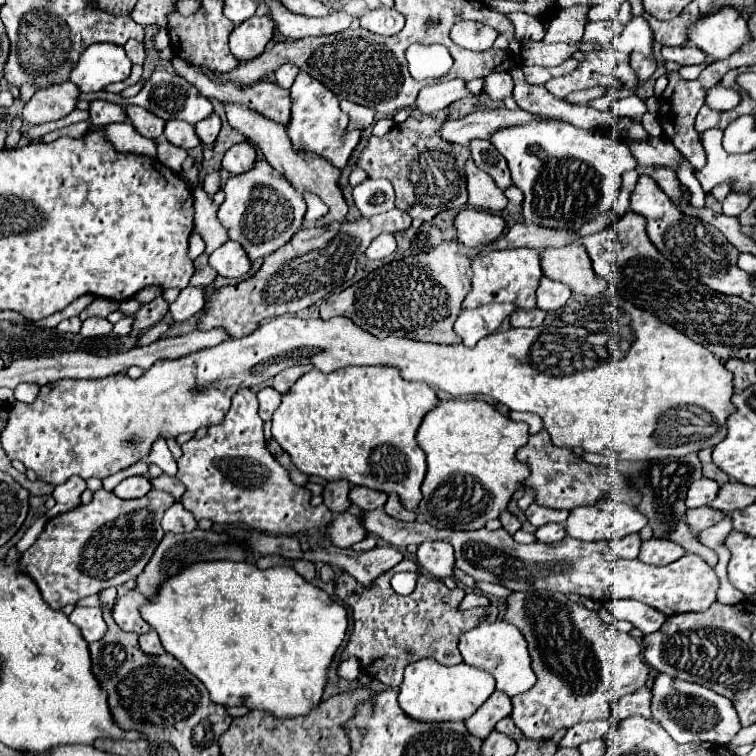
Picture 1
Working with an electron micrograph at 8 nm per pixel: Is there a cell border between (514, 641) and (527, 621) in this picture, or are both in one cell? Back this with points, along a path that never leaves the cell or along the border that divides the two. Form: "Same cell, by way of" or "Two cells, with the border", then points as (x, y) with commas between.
Two cells, with the border (504, 620), (516, 625), (524, 634), (528, 642), (532, 667), (537, 677), (534, 687), (528, 689), (525, 693), (516, 695), (512, 699)

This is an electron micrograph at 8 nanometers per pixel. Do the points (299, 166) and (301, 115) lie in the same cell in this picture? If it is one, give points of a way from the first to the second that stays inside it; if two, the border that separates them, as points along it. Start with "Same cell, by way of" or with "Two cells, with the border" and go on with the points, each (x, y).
Two cells, with the border (285, 126), (285, 132), (287, 132), (289, 140), (292, 142), (293, 152), (305, 156), (321, 157), (328, 161), (329, 164), (341, 170)

